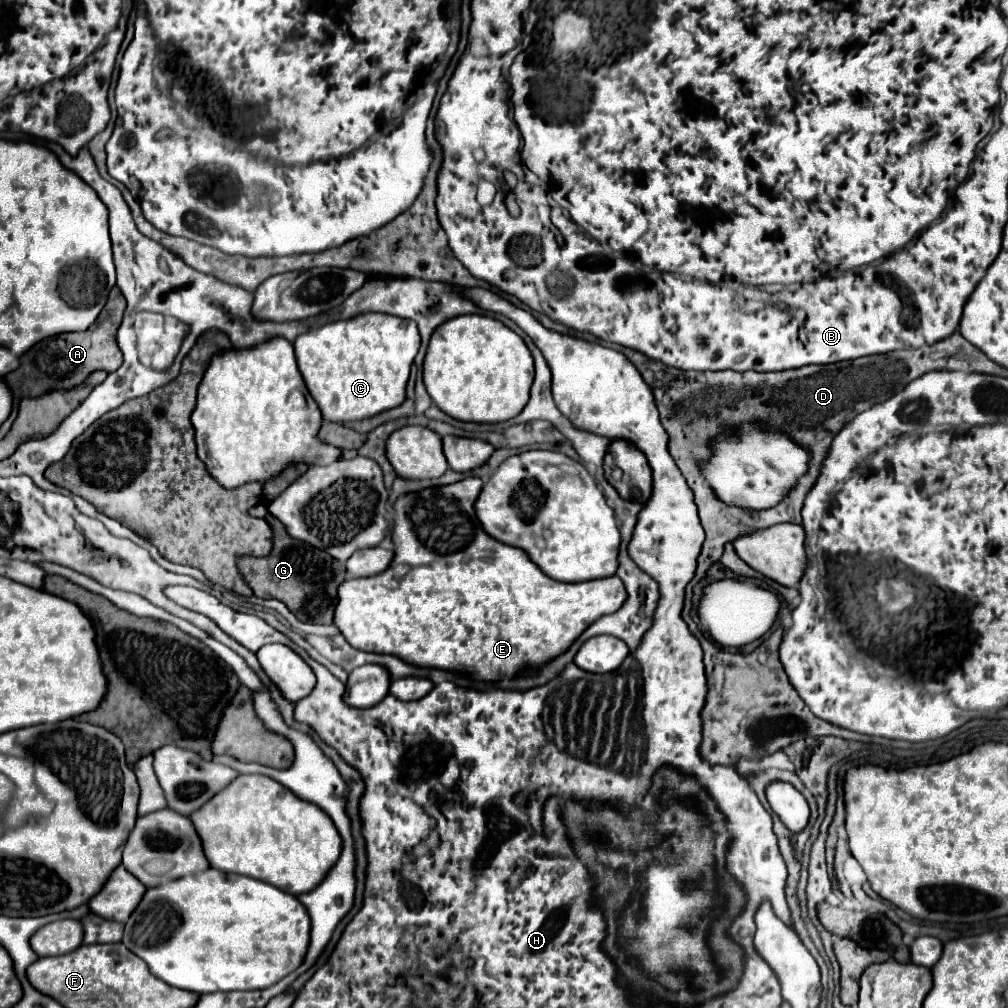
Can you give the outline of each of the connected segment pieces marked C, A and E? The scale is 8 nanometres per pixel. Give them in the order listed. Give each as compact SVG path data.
M366 312L348 320L328 322L302 332L294 342L304 382L322 416L332 422L370 418L402 404L418 348L420 334L416 322L382 312Z
M114 286L98 320L86 332L62 332L34 344L28 352L20 356L20 368L4 378L14 396L26 398L26 396L40 396L50 390L68 390L82 384L84 378L94 370L114 372L122 364L122 352L116 344L116 332L122 322L124 310L126 300L120 288Z
M472 476L472 478L466 478L462 482L454 482L454 484L430 486L430 488L422 488L418 492L408 492L408 494L402 494L394 502L394 528L392 528L394 558L392 558L390 566L382 574L376 574L370 578L348 578L338 586L338 604L334 610L334 624L338 626L338 630L346 636L346 640L352 646L366 650L366 652L394 654L394 656L402 658L404 662L412 662L416 666L442 668L442 670L462 670L462 672L472 674L472 678L476 678L476 680L494 682L494 680L516 676L524 666L540 666L546 660L562 654L592 622L596 622L604 614L616 612L622 606L622 602L626 600L626 590L624 590L624 584L618 576L588 580L588 582L576 582L576 584L556 582L556 580L548 578L530 560L530 556L524 550L512 548L508 544L500 544L498 540L490 538L482 530L482 526L478 524L476 514L474 514L474 502L476 502L476 496L480 494L480 488L482 488L482 480Z

